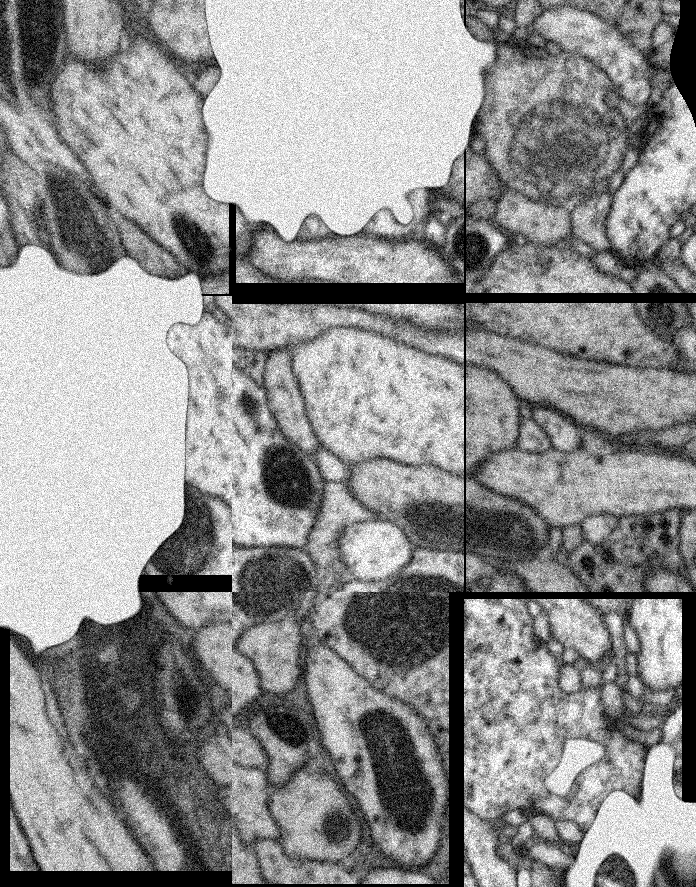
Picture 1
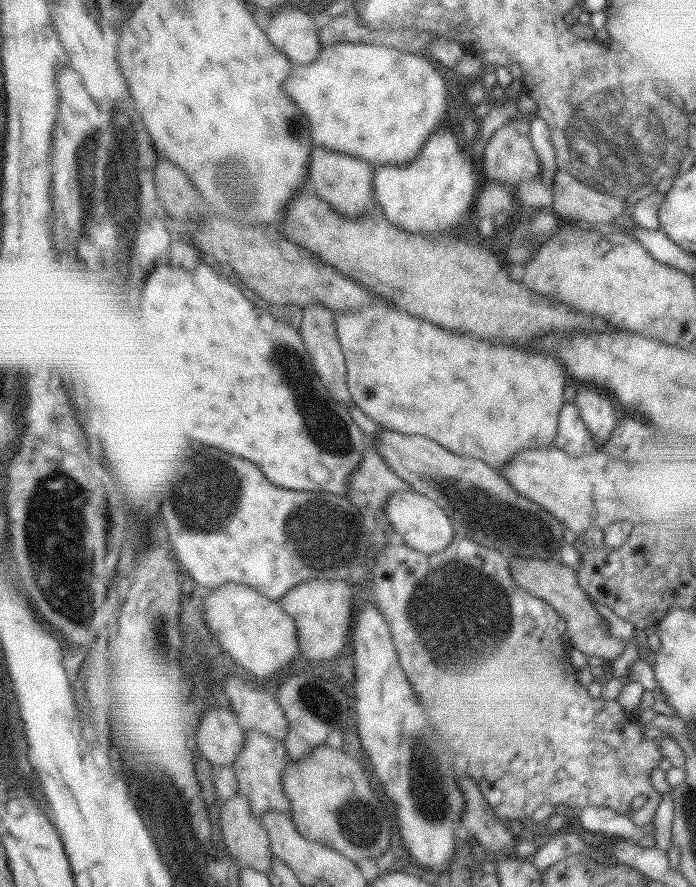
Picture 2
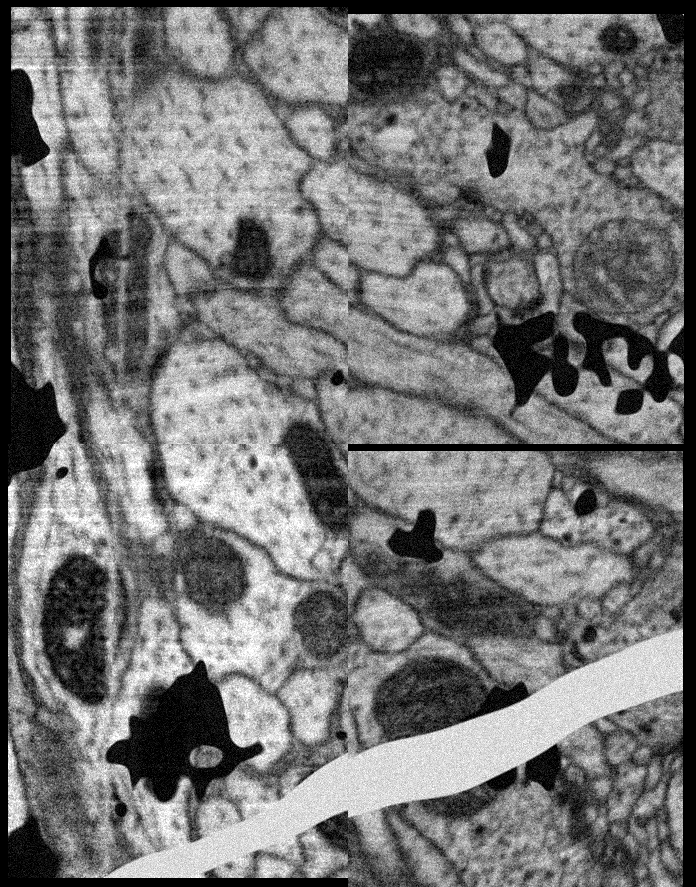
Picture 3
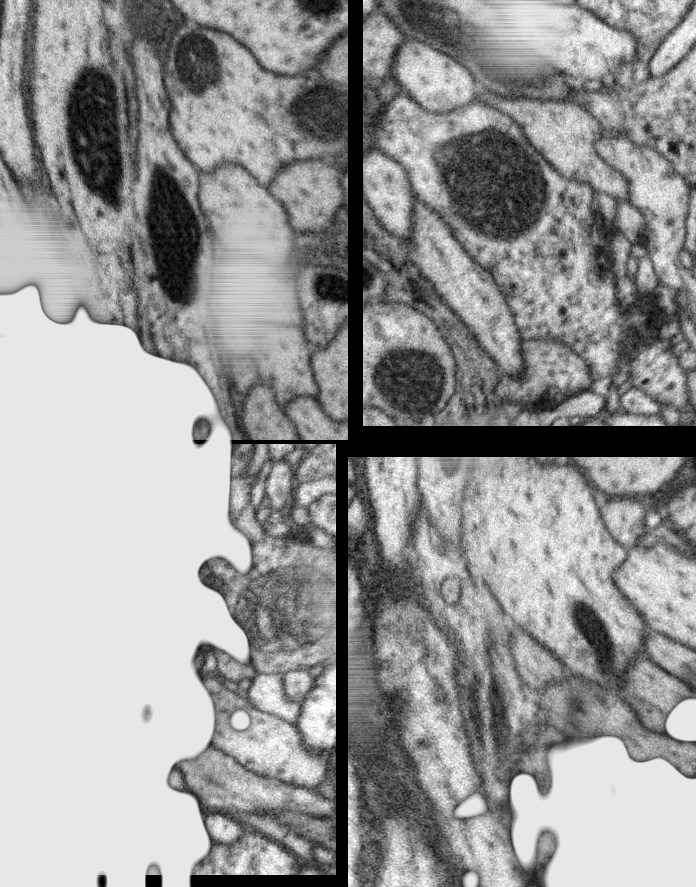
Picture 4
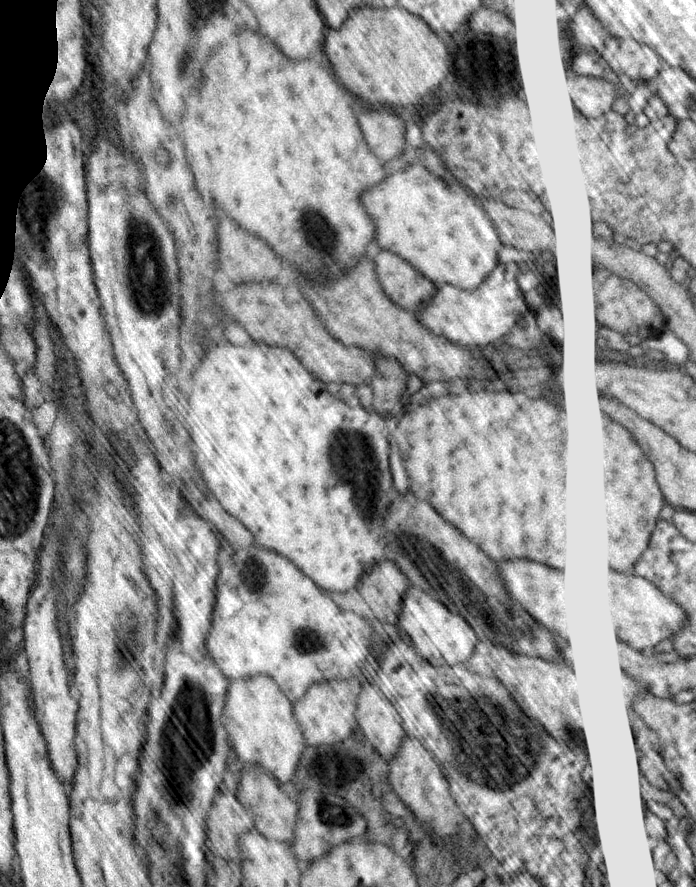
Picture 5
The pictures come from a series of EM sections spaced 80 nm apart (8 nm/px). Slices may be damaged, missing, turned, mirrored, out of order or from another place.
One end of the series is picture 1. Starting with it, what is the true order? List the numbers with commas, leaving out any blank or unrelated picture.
1, 2, 3, 4, 5

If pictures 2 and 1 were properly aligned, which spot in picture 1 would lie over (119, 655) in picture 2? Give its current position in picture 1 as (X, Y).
(93, 682)

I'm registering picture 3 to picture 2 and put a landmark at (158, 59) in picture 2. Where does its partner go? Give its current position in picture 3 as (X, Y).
(179, 161)

